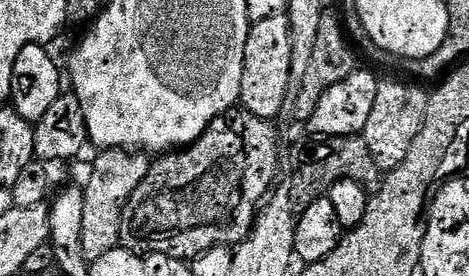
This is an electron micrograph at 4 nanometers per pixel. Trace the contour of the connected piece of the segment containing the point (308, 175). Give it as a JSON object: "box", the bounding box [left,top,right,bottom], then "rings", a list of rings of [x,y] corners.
{"box":[289,136,381,215],"rings":[[[312,136],[299,149],[299,154],[291,161],[291,178],[289,199],[291,210],[296,215],[305,211],[309,203],[318,197],[325,197],[328,191],[341,179],[353,179],[362,189],[374,191],[381,184],[381,170],[373,163],[373,155],[369,155],[369,147],[362,136],[357,137],[316,137]]]}

